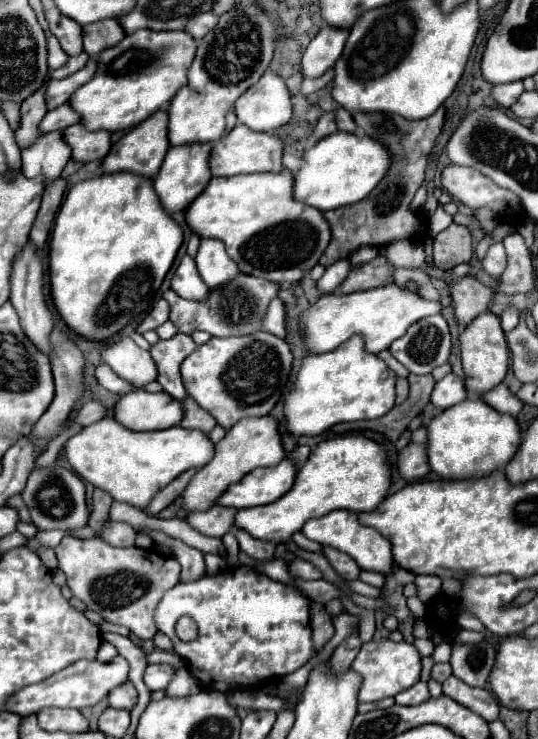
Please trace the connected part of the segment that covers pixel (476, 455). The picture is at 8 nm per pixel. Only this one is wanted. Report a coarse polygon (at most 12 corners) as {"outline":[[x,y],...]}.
{"outline":[[464,400],[428,424],[444,480],[504,468],[520,446],[510,414]]}

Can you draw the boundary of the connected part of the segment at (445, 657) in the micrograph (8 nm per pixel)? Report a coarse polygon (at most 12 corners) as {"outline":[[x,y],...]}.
{"outline":[[442,642],[436,646],[432,658],[448,662],[452,644]]}

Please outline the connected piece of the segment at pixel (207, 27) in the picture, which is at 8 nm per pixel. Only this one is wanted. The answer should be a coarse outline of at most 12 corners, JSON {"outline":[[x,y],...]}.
{"outline":[[214,12],[196,14],[186,32],[204,38],[218,24]]}

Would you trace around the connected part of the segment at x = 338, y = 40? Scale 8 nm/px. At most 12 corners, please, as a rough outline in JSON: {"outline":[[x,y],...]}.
{"outline":[[324,26],[304,52],[304,78],[332,68],[348,28]]}

